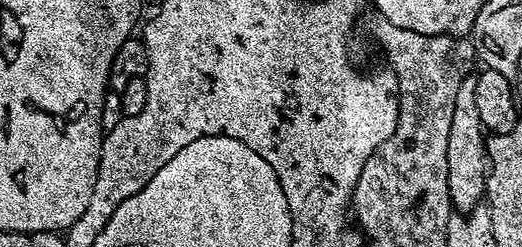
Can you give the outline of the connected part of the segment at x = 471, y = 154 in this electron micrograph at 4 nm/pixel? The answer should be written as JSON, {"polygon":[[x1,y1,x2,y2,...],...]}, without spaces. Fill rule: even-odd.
{"polygon":[[470,74,454,94,454,118,450,121,450,138,446,146,448,159,448,189,452,207,457,213,467,214,481,203,486,192,488,158,486,155,486,129,478,118,478,97,474,95,476,76]]}

